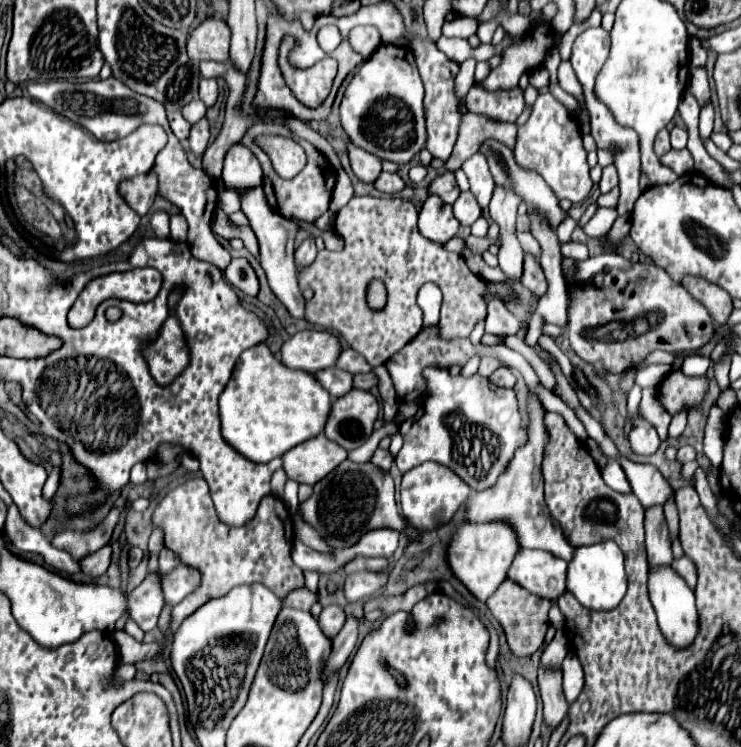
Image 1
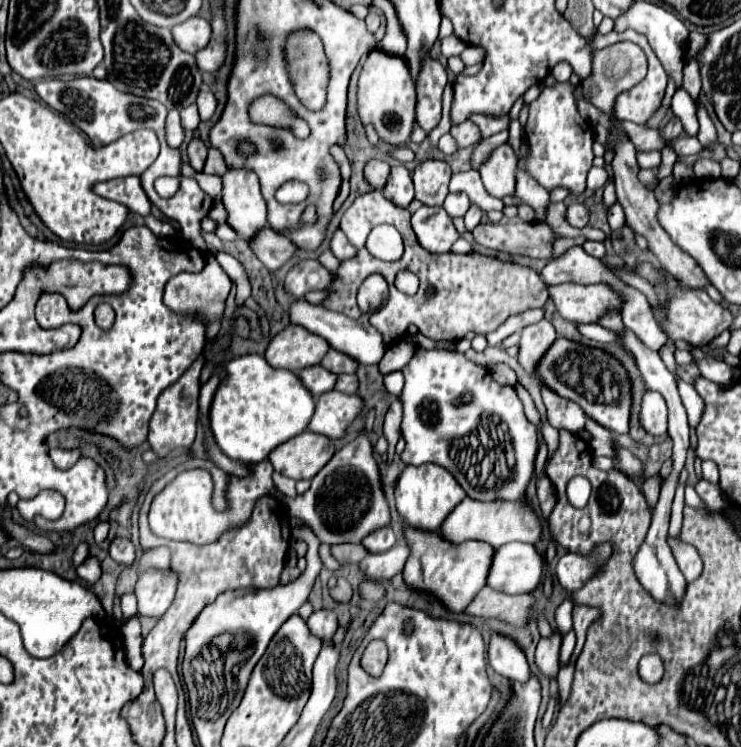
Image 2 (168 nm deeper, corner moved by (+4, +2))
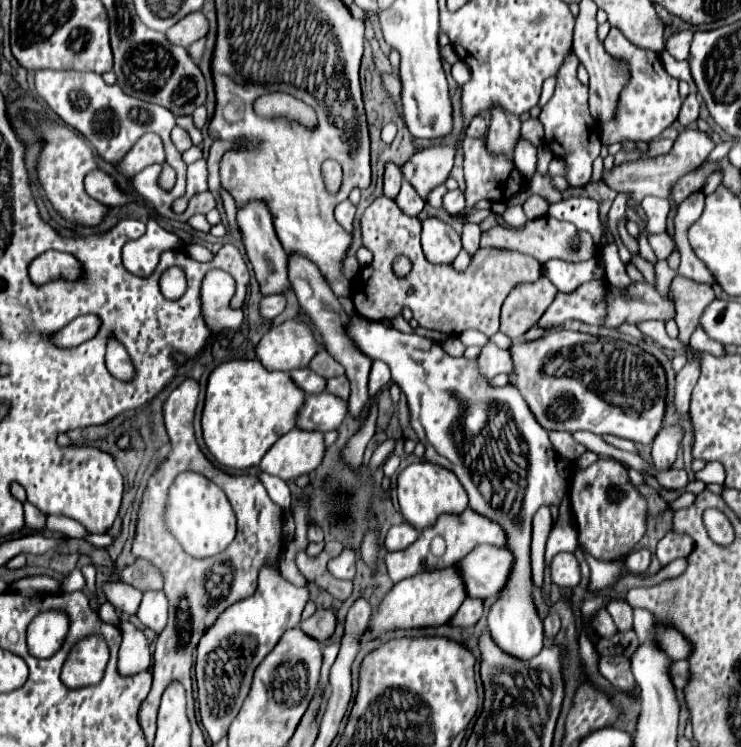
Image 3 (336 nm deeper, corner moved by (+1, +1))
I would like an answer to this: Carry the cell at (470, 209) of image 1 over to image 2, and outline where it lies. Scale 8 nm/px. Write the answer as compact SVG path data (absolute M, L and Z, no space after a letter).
M465 192L449 194L443 202L443 208L451 214L451 218L461 218L461 216L465 216L465 212L469 208L469 198Z

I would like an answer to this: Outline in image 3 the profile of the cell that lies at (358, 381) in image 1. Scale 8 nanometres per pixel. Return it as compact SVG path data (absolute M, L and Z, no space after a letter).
M342 375L342 377L334 377L334 379L328 379L326 381L326 391L348 401L348 395L350 395L350 383L348 379Z

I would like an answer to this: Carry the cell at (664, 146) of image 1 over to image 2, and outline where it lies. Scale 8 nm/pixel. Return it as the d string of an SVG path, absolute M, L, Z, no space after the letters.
M673 116L673 118L667 122L667 126L665 126L665 128L661 128L659 132L661 132L661 138L663 138L665 142L671 142L671 140L675 140L675 138L677 138L677 136L683 132L679 118L677 118L677 116Z

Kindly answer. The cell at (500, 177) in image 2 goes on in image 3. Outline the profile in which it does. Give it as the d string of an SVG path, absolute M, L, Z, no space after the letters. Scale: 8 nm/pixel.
M490 111L490 129L486 135L486 145L492 155L514 155L516 139L520 137L520 117L508 115L508 111Z

